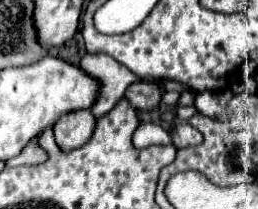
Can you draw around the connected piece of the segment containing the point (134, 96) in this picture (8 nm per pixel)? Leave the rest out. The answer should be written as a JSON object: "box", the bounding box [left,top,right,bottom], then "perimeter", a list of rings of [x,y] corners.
{"box":[125,81,163,111],"perimeter":[[[137,81],[127,87],[125,99],[135,111],[151,111],[161,103],[163,97],[163,87],[157,83],[147,83],[147,81]]]}

